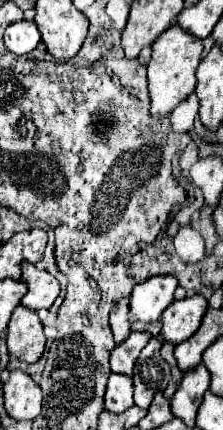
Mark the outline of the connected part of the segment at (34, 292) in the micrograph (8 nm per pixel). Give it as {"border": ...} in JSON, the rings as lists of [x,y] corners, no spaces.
{"border":[[[22,262],[22,282],[28,286],[28,294],[22,298],[22,306],[32,310],[50,308],[60,294],[58,280],[50,272],[38,270],[30,262]]]}

